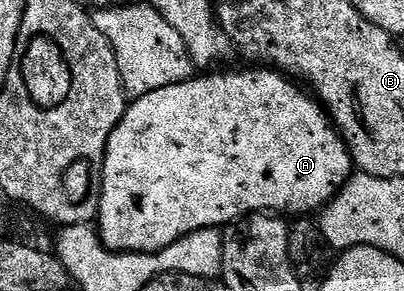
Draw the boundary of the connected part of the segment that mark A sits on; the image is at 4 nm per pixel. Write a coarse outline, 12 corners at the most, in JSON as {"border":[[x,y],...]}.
{"border":[[268,66],[138,96],[107,142],[110,252],[316,213],[355,165]]}

